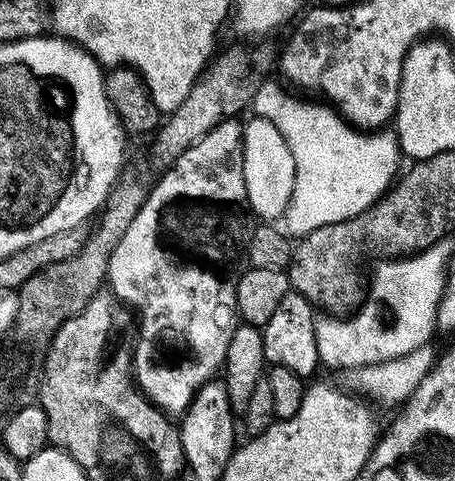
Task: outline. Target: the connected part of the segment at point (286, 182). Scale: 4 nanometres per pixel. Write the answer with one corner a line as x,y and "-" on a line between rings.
252,116
243,124
243,181
249,210
265,222
276,221
293,202
294,157
286,146
281,132
265,117

